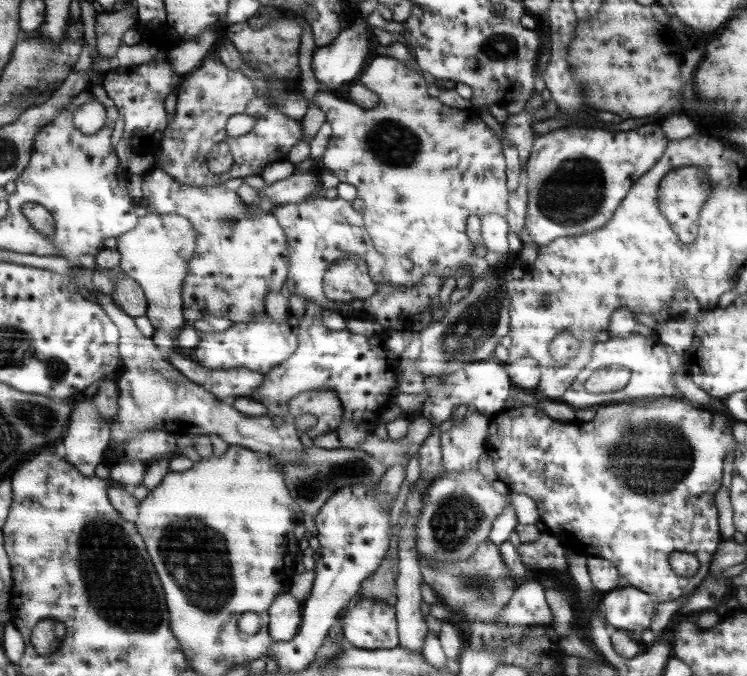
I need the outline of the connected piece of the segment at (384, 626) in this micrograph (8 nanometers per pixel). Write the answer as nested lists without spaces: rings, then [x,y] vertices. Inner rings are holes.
[[[362,595],[350,604],[352,607],[342,613],[342,629],[349,646],[369,651],[399,646],[398,617],[387,601]]]

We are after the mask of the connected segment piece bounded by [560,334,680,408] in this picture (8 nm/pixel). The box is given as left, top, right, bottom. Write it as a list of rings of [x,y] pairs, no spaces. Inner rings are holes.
[[[638,334],[628,335],[628,337],[610,338],[605,342],[598,342],[595,346],[596,352],[592,356],[592,364],[588,364],[588,368],[584,368],[578,378],[574,380],[574,384],[566,390],[561,396],[561,402],[574,408],[588,408],[588,406],[598,406],[598,404],[618,404],[618,402],[636,402],[636,400],[644,400],[644,398],[662,398],[662,396],[676,396],[680,398],[680,392],[674,390],[672,386],[672,366],[668,361],[668,356],[664,352],[662,342],[655,335],[645,337]],[[618,365],[626,366],[630,369],[630,384],[624,390],[618,392],[608,392],[608,394],[588,394],[584,390],[584,382],[586,378],[594,372],[600,370],[604,366]]]

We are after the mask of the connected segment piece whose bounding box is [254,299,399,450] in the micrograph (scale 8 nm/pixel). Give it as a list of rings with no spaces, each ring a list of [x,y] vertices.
[[[306,299],[306,314],[299,324],[299,347],[288,362],[280,364],[268,374],[268,380],[254,392],[254,400],[262,402],[270,410],[269,415],[288,414],[291,404],[284,402],[300,392],[320,390],[328,384],[343,403],[344,415],[340,432],[326,433],[312,438],[313,444],[323,449],[350,447],[362,448],[372,435],[382,411],[393,402],[397,388],[398,356],[388,349],[386,336],[379,333],[367,337],[353,335],[350,331],[330,330],[322,323],[323,306]]]

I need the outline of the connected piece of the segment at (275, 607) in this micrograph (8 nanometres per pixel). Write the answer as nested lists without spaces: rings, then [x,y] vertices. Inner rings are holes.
[[[288,591],[276,596],[270,608],[270,632],[276,642],[292,640],[302,622],[302,602],[294,600]]]

